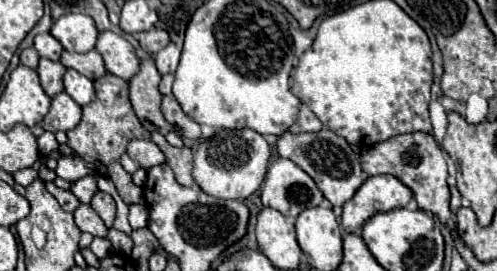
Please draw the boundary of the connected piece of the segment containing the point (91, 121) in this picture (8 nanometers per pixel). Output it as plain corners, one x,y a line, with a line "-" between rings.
106,74
104,78
100,78
96,82
112,82
120,90
118,90
118,94
116,94
116,98
114,98
114,102
110,106
106,106
98,98
92,104
84,106
82,108
82,120
80,120
80,124
76,128
72,128
72,130
66,132
66,136
68,136
66,144
72,148
74,154
78,154
80,158
96,164
96,170
102,176
108,176
114,182
118,194
122,196
122,200
126,204
140,204
140,202
144,202
142,188
136,186
132,182
132,176
120,166
120,156
126,152
126,144
132,138
150,138
150,132
140,124
140,120
136,118
136,114
134,114
134,110
130,106
130,100
128,100
128,82
124,82
122,78
116,78
112,74

